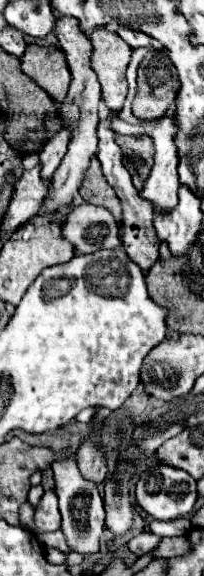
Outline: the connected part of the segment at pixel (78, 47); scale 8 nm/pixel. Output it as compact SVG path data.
M65 17L65 21L57 21L53 31L59 37L59 47L63 49L65 59L67 59L67 67L71 71L71 87L69 87L67 99L61 105L61 119L63 119L65 127L69 129L71 139L69 139L69 149L63 157L63 163L59 165L59 169L55 171L55 175L51 179L49 193L45 197L45 203L43 203L39 215L55 213L61 207L71 205L75 201L75 195L83 183L89 161L91 161L91 157L97 155L97 125L99 125L97 105L101 101L101 87L99 87L97 75L93 73L93 69L89 65L91 41L87 39L85 33L81 33L81 29L77 29L77 21L73 21L73 17Z

